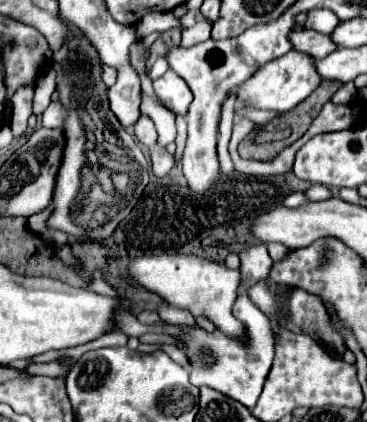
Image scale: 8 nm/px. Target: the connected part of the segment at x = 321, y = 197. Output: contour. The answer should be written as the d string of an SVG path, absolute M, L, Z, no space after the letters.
M311 185L309 189L303 191L303 195L305 195L309 201L325 201L325 199L331 197L329 189L323 187L323 185Z

